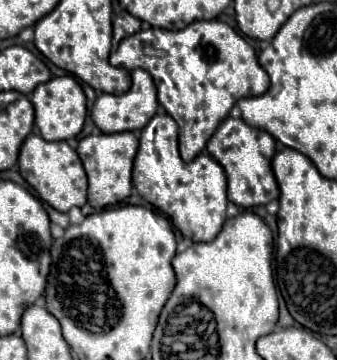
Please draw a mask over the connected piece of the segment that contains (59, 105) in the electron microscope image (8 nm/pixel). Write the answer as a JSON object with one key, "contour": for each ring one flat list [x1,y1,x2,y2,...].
{"contour":[[70,75,54,77,48,83,38,85,32,91,32,105,34,105,34,121,40,131,40,135,46,141,64,141,70,137,76,137,84,125,86,119,86,97,78,81]]}

